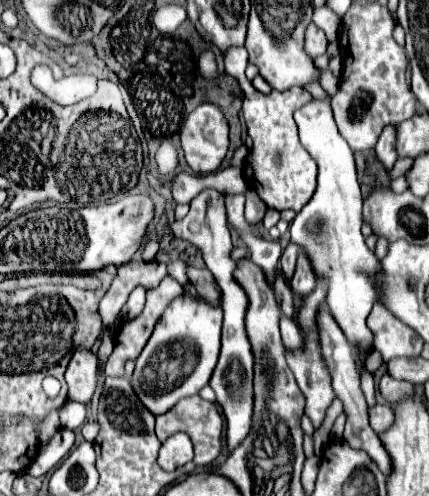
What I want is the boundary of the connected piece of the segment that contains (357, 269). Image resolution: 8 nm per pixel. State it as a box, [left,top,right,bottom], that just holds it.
[290,96,380,354]

